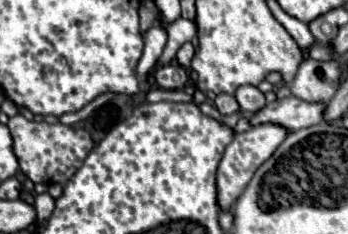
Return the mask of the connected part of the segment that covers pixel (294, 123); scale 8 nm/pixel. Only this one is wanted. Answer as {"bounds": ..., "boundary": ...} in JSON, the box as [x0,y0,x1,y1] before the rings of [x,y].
{"bounds":[250,97,326,131],"boundary":[[[298,97],[276,99],[274,103],[266,103],[260,111],[256,111],[250,117],[250,125],[274,123],[288,131],[298,131],[320,123],[324,109],[326,109],[324,103],[308,103]]]}

